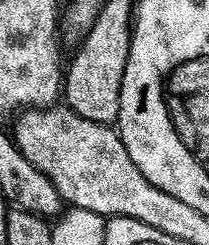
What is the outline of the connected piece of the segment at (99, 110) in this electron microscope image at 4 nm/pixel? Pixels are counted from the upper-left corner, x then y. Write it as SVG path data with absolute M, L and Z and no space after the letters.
M92 23L91 29L78 42L78 49L63 75L63 99L66 106L97 123L116 122L131 35L132 27L125 23Z

